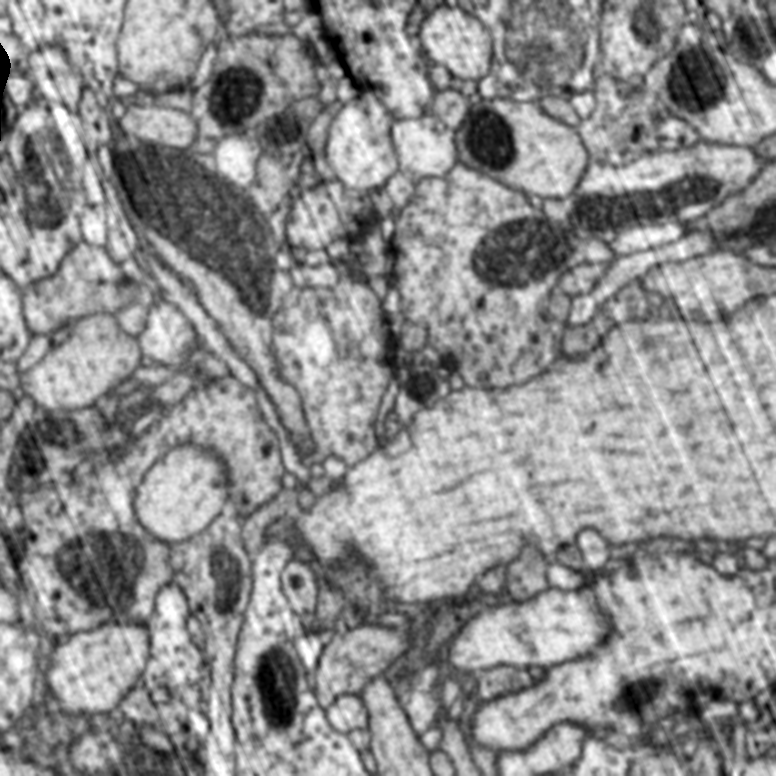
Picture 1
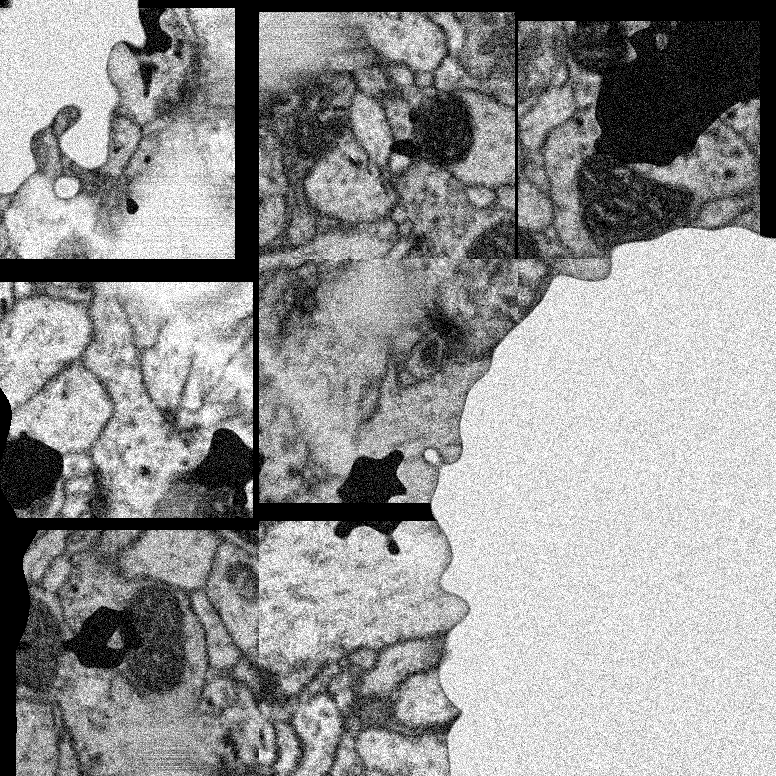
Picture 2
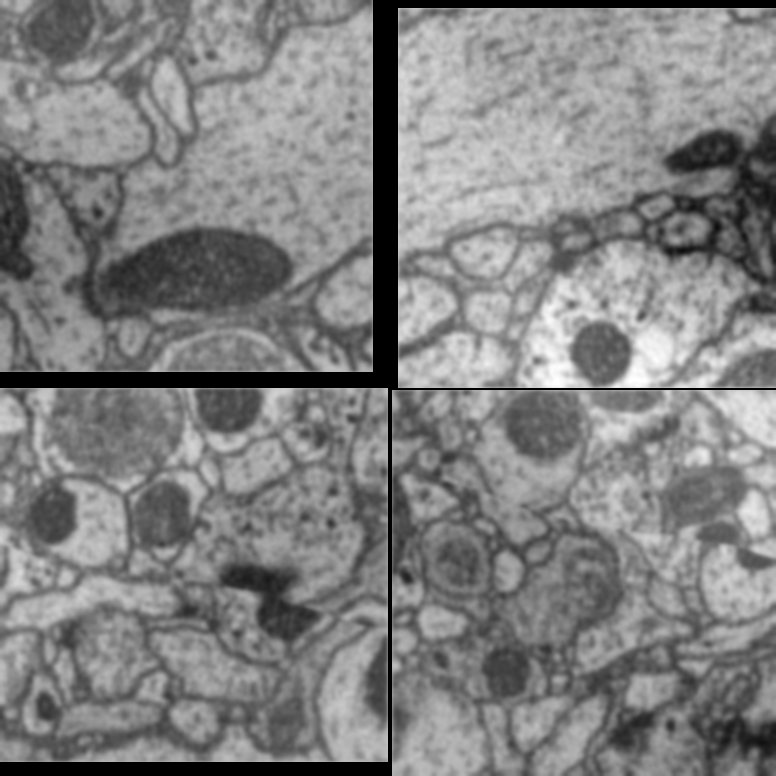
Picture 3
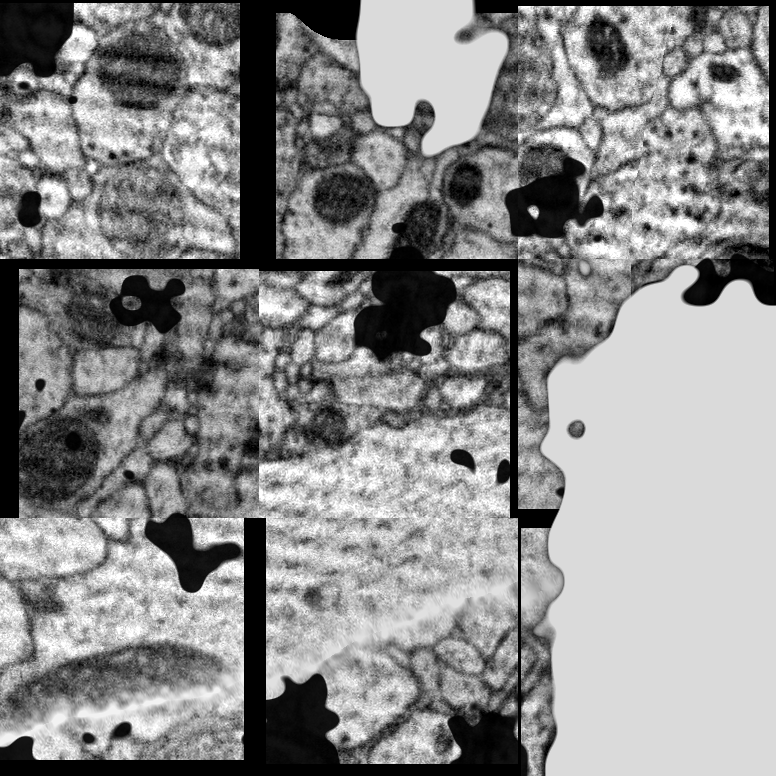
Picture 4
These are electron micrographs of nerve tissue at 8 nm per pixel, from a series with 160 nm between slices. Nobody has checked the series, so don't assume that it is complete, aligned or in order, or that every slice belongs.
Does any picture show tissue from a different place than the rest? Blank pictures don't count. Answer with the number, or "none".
none

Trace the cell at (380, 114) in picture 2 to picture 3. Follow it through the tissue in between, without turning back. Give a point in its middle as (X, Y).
(752, 510)

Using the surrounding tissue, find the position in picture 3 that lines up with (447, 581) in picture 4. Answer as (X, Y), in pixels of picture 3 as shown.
(483, 190)

